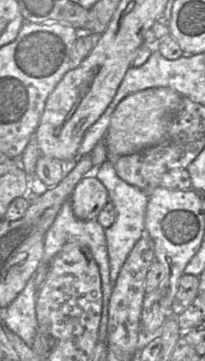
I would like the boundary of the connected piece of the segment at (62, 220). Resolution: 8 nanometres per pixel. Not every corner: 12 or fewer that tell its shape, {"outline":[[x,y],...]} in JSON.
{"outline":[[69,199],[43,238],[49,265],[69,242],[86,245],[99,267],[102,308],[113,291],[105,229],[78,219]]}

